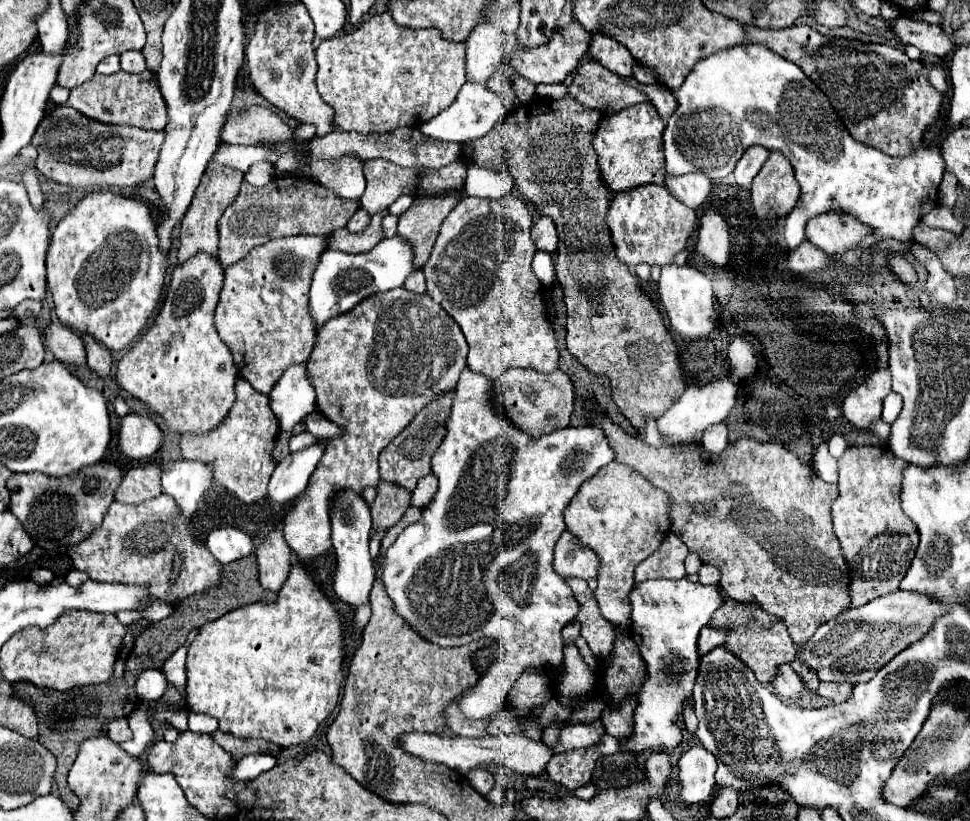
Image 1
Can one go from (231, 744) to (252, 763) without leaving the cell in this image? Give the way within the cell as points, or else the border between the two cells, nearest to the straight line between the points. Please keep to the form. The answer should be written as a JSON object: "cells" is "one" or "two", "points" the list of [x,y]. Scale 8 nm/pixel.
{"cells":"two","points":[[237,761],[239,761],[241,758],[243,758],[243,756],[246,756],[247,754],[254,753],[265,753],[279,756]]}

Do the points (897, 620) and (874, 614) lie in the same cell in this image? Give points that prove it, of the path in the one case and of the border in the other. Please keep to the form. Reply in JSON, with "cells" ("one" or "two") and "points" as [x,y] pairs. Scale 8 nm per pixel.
{"cells":"one","points":[[887,614]]}

